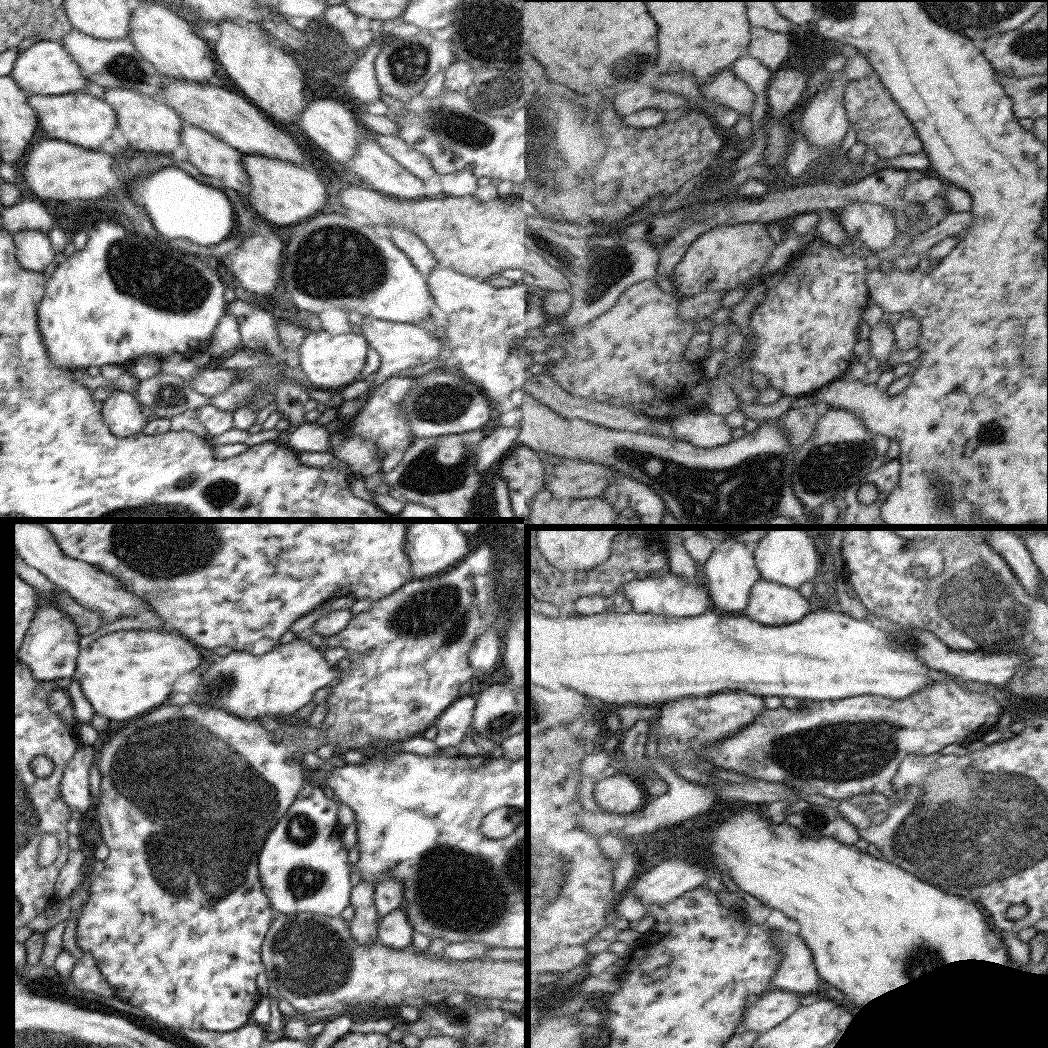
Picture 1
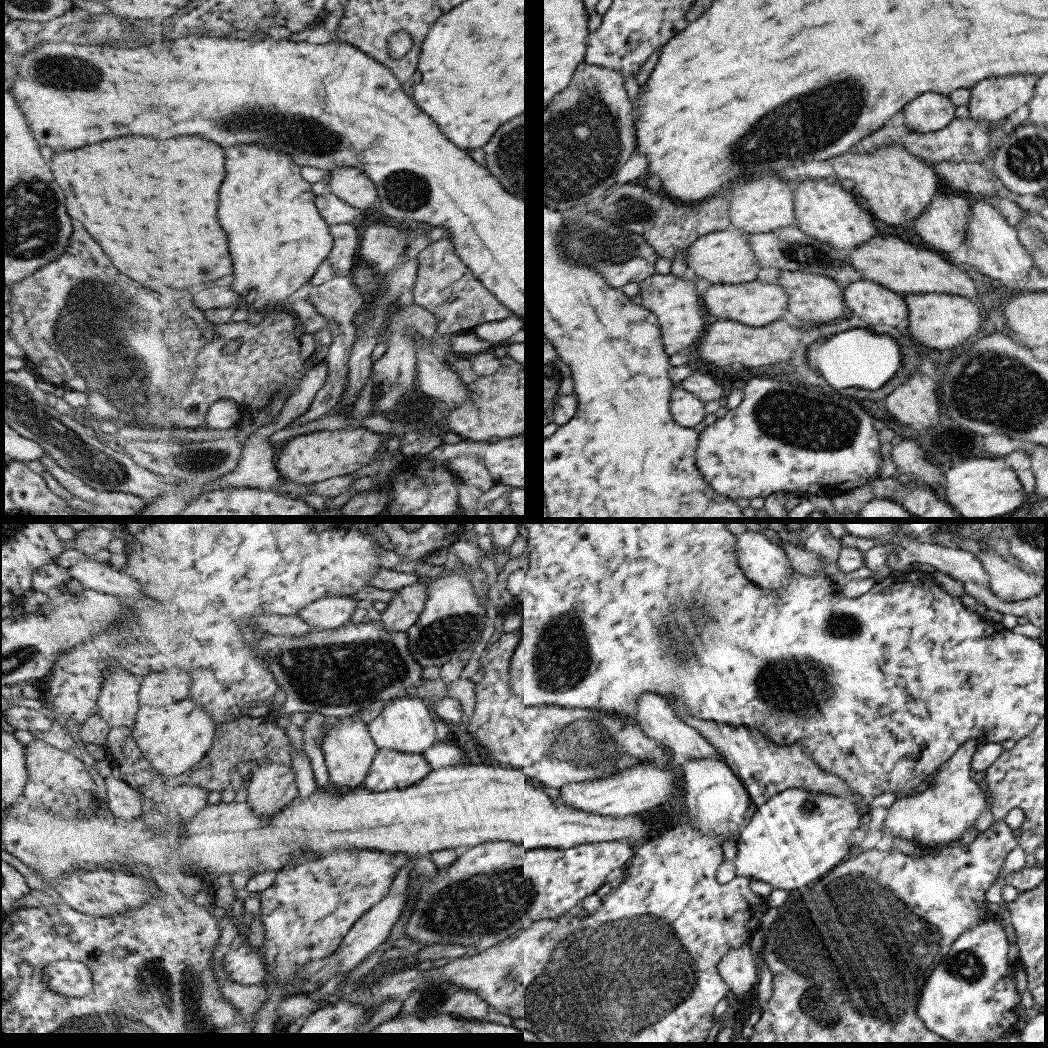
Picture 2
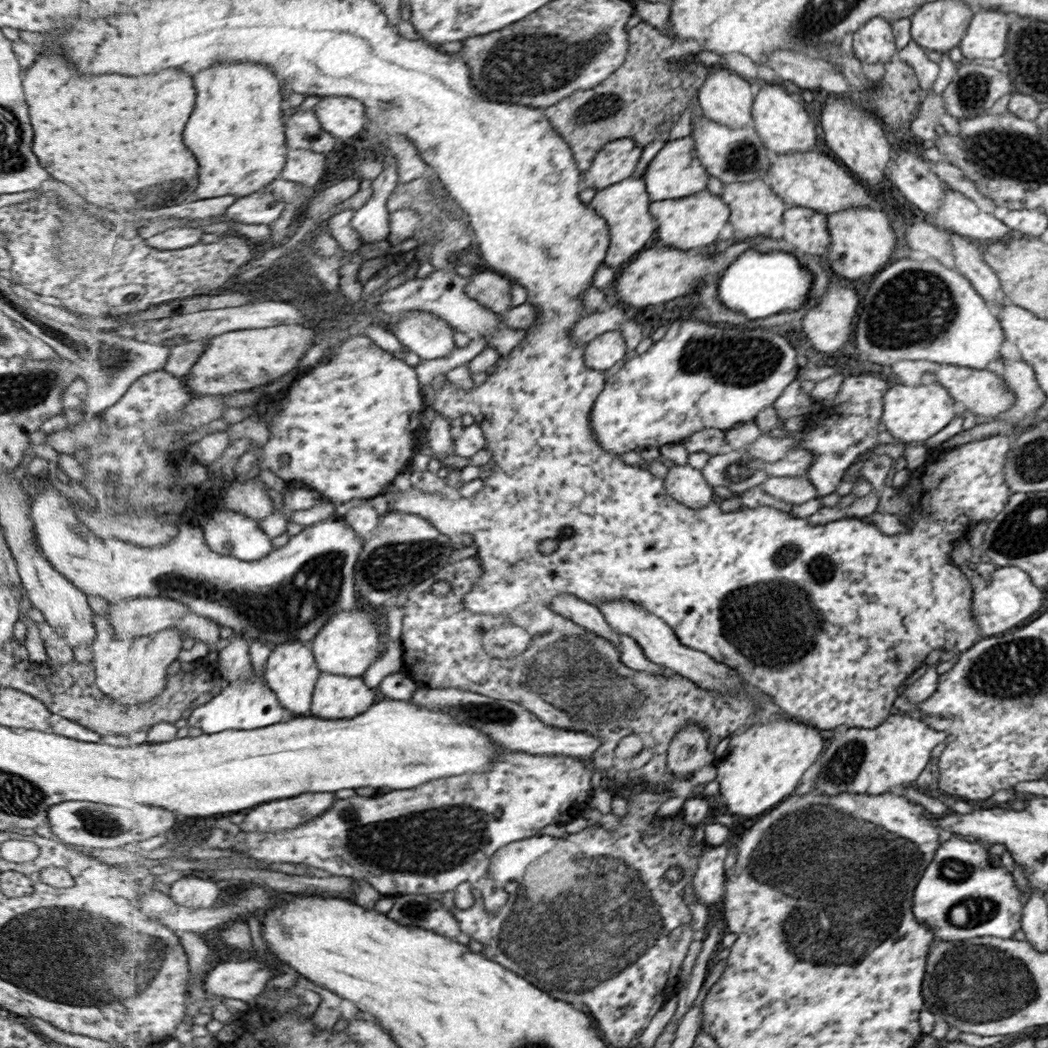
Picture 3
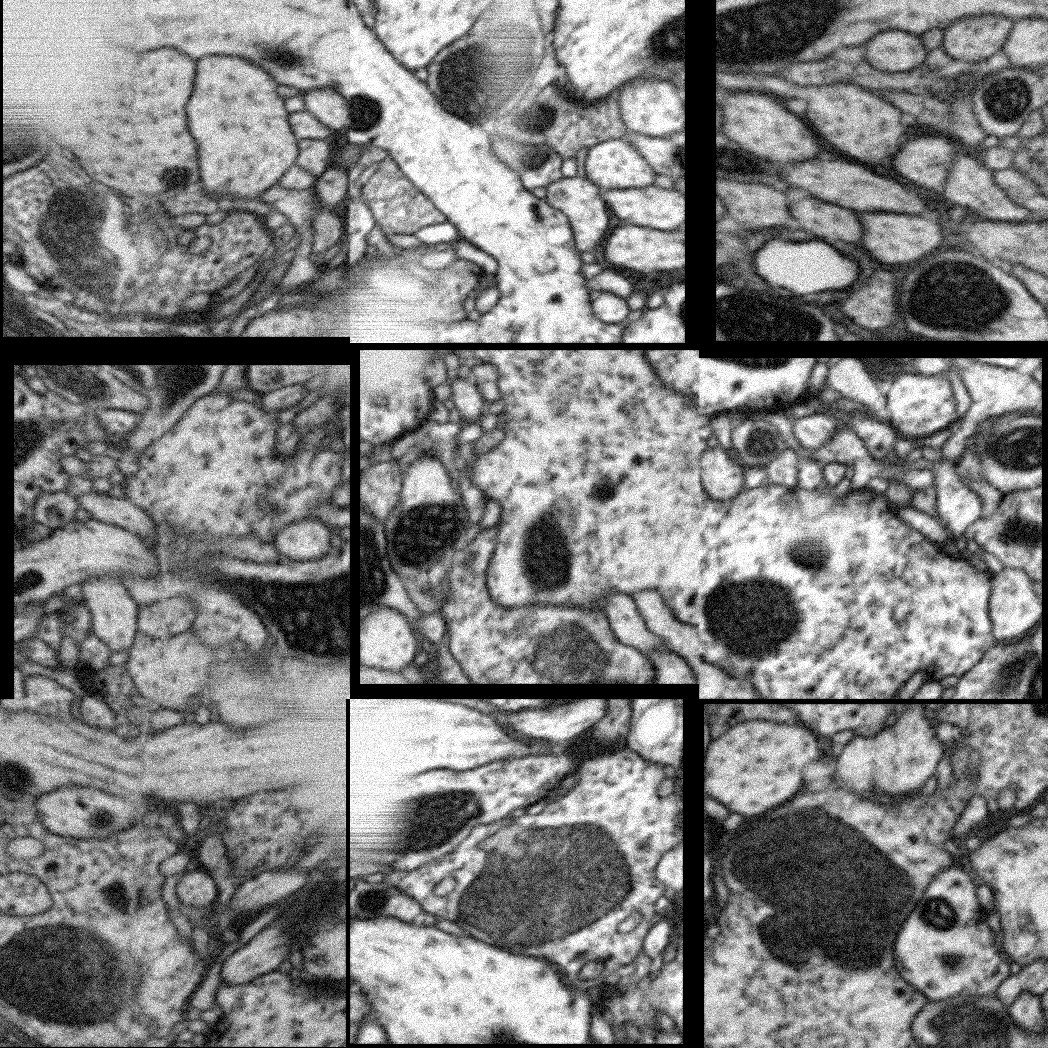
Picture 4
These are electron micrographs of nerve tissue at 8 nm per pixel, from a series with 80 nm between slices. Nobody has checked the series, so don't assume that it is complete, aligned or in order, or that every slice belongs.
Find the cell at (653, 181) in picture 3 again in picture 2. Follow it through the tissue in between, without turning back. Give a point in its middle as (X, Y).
(726, 257)

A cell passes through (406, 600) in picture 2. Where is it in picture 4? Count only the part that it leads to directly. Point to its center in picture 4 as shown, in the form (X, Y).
(379, 490)

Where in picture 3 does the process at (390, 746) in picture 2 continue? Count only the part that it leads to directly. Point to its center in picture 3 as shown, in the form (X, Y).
(348, 645)

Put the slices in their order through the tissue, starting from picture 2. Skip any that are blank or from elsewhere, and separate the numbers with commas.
2, 4, 1, 3

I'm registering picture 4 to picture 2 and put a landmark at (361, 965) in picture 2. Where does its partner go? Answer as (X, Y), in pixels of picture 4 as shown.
(312, 881)

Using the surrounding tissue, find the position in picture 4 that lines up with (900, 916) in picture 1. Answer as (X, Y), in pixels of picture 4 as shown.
(470, 984)

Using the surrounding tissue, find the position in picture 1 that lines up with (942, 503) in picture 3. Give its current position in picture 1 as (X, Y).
(353, 440)

